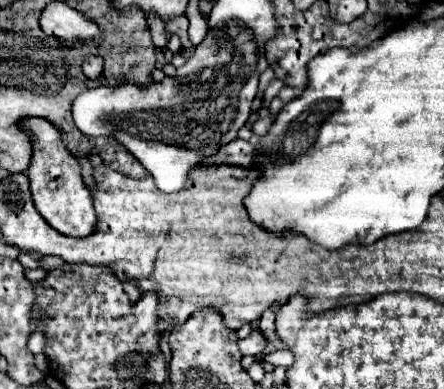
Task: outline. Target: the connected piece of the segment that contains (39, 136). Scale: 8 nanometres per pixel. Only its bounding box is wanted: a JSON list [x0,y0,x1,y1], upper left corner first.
[23,118,97,238]

